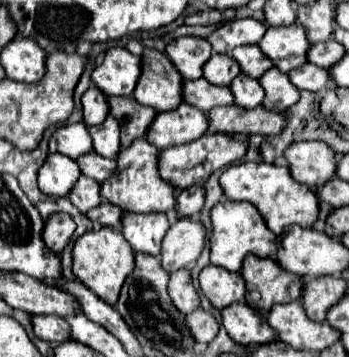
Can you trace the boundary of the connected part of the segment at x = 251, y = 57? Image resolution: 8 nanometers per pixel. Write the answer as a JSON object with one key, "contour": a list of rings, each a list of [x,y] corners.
{"contour":[[[244,45],[232,51],[234,61],[238,61],[242,73],[246,73],[248,77],[260,79],[264,71],[268,71],[272,67],[268,57],[262,57],[262,51],[258,49],[258,45]]]}

